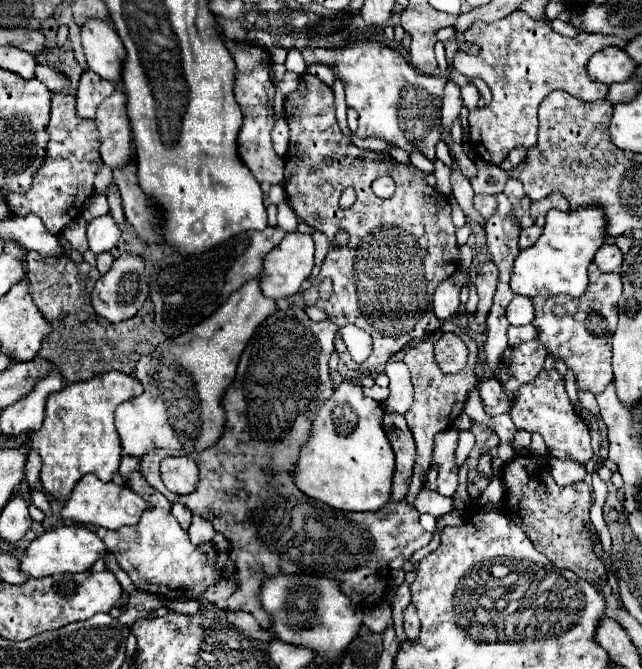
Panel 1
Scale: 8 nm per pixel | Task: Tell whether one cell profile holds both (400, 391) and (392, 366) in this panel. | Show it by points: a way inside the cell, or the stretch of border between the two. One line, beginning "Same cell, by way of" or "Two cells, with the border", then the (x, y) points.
Same cell, by way of (396, 379)

